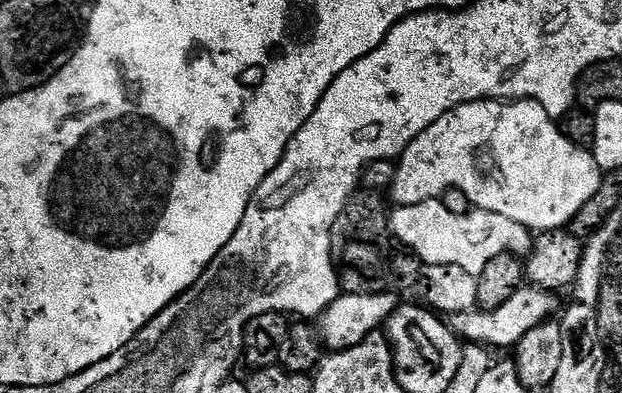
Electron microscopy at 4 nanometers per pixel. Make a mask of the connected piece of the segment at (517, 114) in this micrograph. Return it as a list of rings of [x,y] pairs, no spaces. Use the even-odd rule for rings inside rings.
[[[482,100],[479,102],[465,102],[461,106],[456,106],[443,116],[439,116],[439,120],[435,120],[435,124],[431,124],[431,128],[419,132],[419,136],[415,136],[415,140],[411,140],[408,148],[402,152],[400,158],[396,159],[396,170],[391,187],[394,203],[397,206],[423,204],[424,202],[440,199],[448,190],[458,190],[463,192],[463,196],[467,196],[470,207],[495,212],[499,216],[507,216],[507,220],[515,220],[515,224],[523,224],[530,232],[559,230],[568,227],[574,216],[579,212],[579,208],[583,208],[583,204],[587,204],[587,200],[591,200],[591,196],[595,196],[595,192],[599,192],[603,181],[603,172],[597,167],[597,161],[593,159],[592,153],[586,147],[584,150],[583,147],[576,146],[557,126],[560,125],[555,119],[540,104],[532,100],[509,100],[506,102]]]

